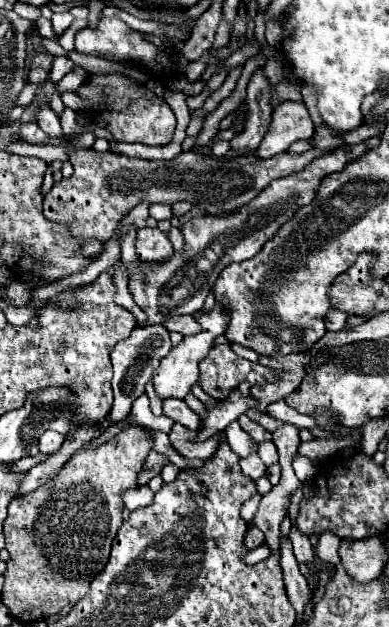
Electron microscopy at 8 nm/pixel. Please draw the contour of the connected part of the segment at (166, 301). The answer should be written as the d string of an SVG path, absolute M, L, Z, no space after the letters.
M356 143L348 145L344 151L334 149L328 155L312 159L302 171L276 179L270 183L262 193L258 193L250 203L242 205L230 215L202 215L186 221L182 225L182 235L184 235L184 249L176 251L164 261L152 261L144 263L138 259L135 251L135 240L137 229L131 227L130 231L122 239L122 263L130 267L130 293L134 297L134 303L146 313L146 323L144 325L154 325L154 323L164 323L166 319L174 315L186 315L186 313L196 313L198 309L204 307L204 301L214 287L218 275L222 273L224 267L230 263L240 263L246 259L252 259L266 241L270 241L276 231L288 223L296 209L308 205L318 191L320 181L330 175L342 171L350 161L362 157L368 153L366 143Z

